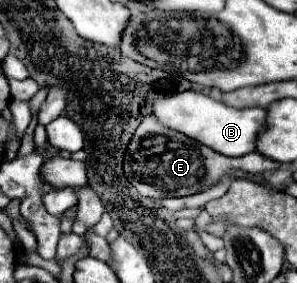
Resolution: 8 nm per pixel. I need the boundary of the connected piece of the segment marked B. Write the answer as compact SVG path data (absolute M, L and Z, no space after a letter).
M183 91L169 97L161 97L161 101L153 101L153 117L157 117L161 125L185 133L195 141L201 141L203 145L209 145L213 151L221 155L239 157L255 149L257 133L263 129L265 123L265 109L259 107L233 109L231 105L225 105L223 101L215 101L209 95L197 91Z

